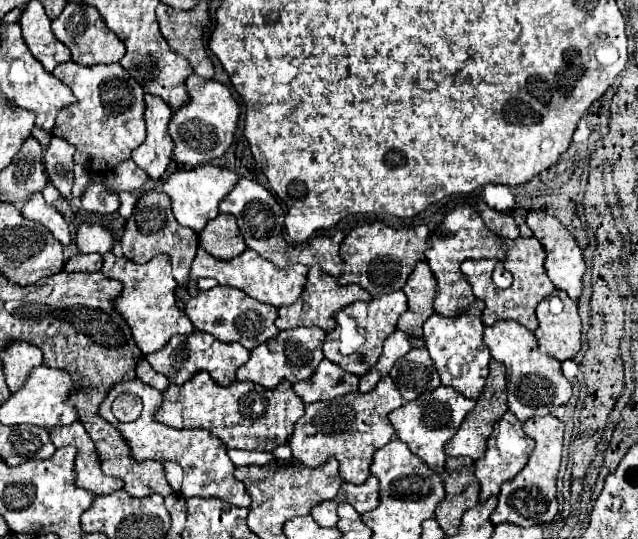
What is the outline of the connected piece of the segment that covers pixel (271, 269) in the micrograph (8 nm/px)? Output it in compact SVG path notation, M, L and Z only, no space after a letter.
M202 247L198 249L198 255L192 263L192 283L196 283L202 277L212 277L216 279L220 285L228 285L228 287L236 287L240 291L244 291L246 295L250 295L256 301L284 307L284 305L292 305L298 301L298 297L302 295L304 287L306 287L306 275L308 275L308 267L304 265L290 265L286 269L276 267L274 263L266 261L264 257L260 257L256 251L246 249L242 255L230 259L230 261L222 261L212 257L210 253L206 253Z

